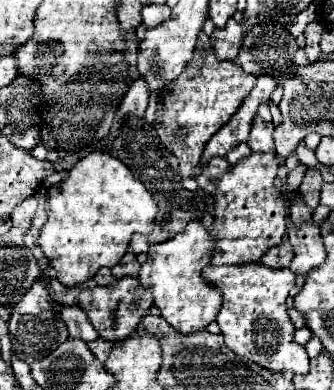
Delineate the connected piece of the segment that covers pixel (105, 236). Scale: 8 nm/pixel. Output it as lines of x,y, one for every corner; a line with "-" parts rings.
90,152
70,170
66,182
60,182
48,190
48,222
40,230
38,246
44,250
50,266
56,270
56,278
66,286
80,286
92,278
102,266
116,266
128,252
128,244
134,232
150,234
154,228
154,216
158,212
152,194
136,180
126,164
106,152

